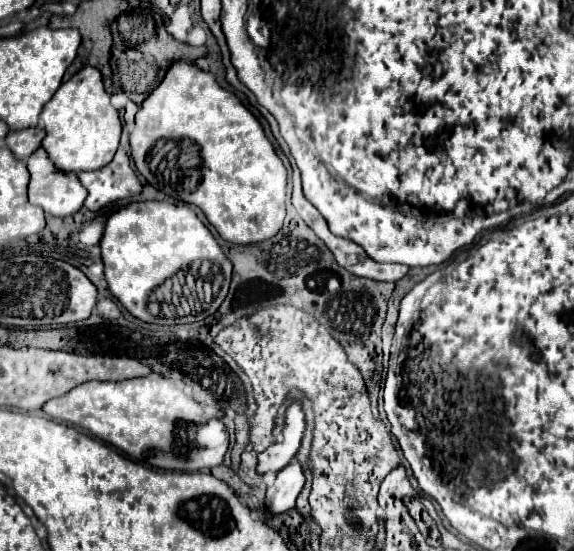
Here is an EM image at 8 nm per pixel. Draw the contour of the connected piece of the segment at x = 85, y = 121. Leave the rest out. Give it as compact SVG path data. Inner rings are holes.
M86 66L76 72L68 82L58 88L58 94L46 102L42 108L42 118L46 138L42 140L44 150L48 152L50 160L62 172L82 172L82 170L100 170L104 168L120 142L120 116L116 108L112 108L108 94L104 92L102 74Z

